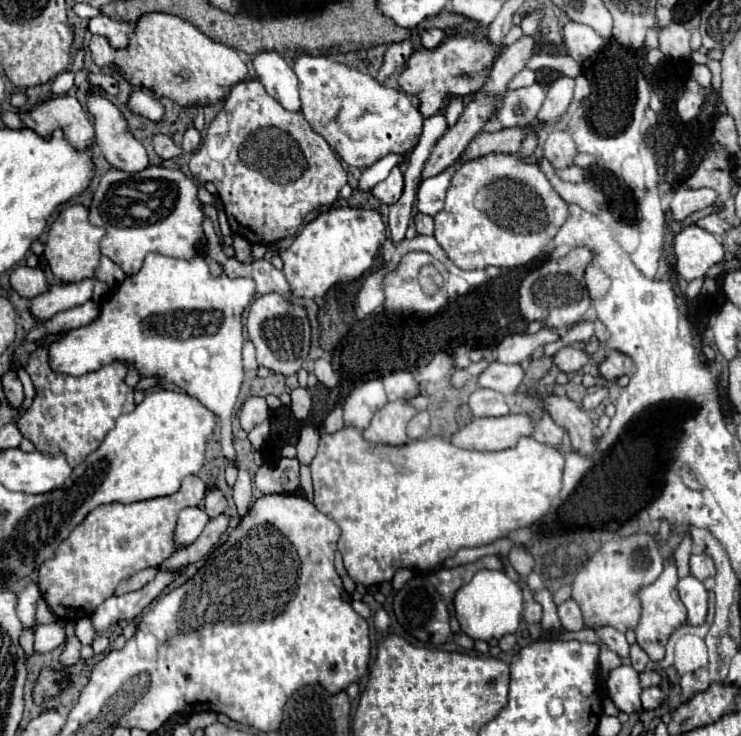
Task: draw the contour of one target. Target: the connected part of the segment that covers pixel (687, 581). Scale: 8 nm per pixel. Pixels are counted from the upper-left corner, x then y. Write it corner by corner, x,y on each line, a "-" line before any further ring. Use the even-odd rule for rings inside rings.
686,576
678,582
678,592
688,610
688,624
702,624
708,610
708,590
704,584
694,576

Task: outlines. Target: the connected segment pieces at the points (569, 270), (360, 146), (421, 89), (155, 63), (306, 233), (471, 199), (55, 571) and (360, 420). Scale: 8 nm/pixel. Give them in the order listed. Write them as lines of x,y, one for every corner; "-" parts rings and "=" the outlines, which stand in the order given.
574,248
560,260
548,260
538,270
530,272
520,284
518,308
526,322
542,320
548,328
568,328
582,320
584,312
590,306
590,296
584,282
584,270
592,262
592,250
=
298,52
292,58
292,70
300,82
300,102
308,124
348,166
366,168
386,154
404,154
420,138
424,118
404,90
384,86
374,76
336,62
326,54
=
452,38
442,42
434,50
422,48
420,52
414,52
408,60
408,68
400,76
400,88
404,88
408,94
416,94
420,98
420,112
428,118
436,106
440,106
440,98
444,98
444,90
452,90
452,96
456,94
474,94
476,86
484,82
484,74
492,68
492,58
496,56
498,46
492,46
486,38
482,40
470,40
470,38
=
148,14
148,18
140,18
124,50
112,50
106,38
92,36
90,52
98,66
112,64
122,70
130,84
148,86
158,96
166,96
184,108
216,104
226,98
234,84
248,78
248,66
234,48
208,38
194,24
172,14
=
332,208
304,226
290,248
280,252
284,260
284,276
290,290
298,298
322,298
328,288
338,282
360,278
374,262
378,248
386,240
386,226
378,212
366,208
=
486,154
464,162
464,166
458,168
452,176
446,204
442,212
434,216
434,238
446,256
462,270
476,270
486,266
516,268
542,254
542,248
554,238
566,216
568,204
558,196
536,164
524,162
524,158
518,154
=
188,476
188,478
184,478
182,488
170,496
128,504
114,502
94,508
84,518
84,522
78,524
70,532
70,536
60,542
56,554
50,560
42,562
40,572
38,572
38,586
40,586
40,592
46,600
46,604
62,620
66,620
66,618
78,620
78,618
90,616
100,602
104,602
108,596
114,594
116,586
124,578
130,578
144,568
160,566
160,562
164,562
164,558
168,558
176,552
178,544
174,542
174,528
176,528
178,514
166,514
166,512
180,512
184,506
198,506
202,502
202,498
204,498
204,482
198,482
198,476
=
380,380
364,382
362,386
354,388
344,402
344,424
364,430
370,424
372,414
386,402
388,398

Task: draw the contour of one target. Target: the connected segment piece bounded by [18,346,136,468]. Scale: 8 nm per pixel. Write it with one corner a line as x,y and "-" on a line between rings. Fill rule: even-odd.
40,346
30,356
26,372
34,382
36,398
18,420
18,428
22,430
24,438
36,444
38,452
68,454
72,468
102,444
104,436
114,428
120,414
128,414
136,406
134,390
124,384
126,366
122,362
114,362
112,366
104,366
84,376
68,376
58,374
48,366
48,350

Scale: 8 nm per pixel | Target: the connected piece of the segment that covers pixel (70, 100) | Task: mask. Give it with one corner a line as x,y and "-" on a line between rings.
74,96
52,98
22,112
20,118
42,138
50,138
54,130
64,130
64,138
76,150
90,150
94,146
94,126

